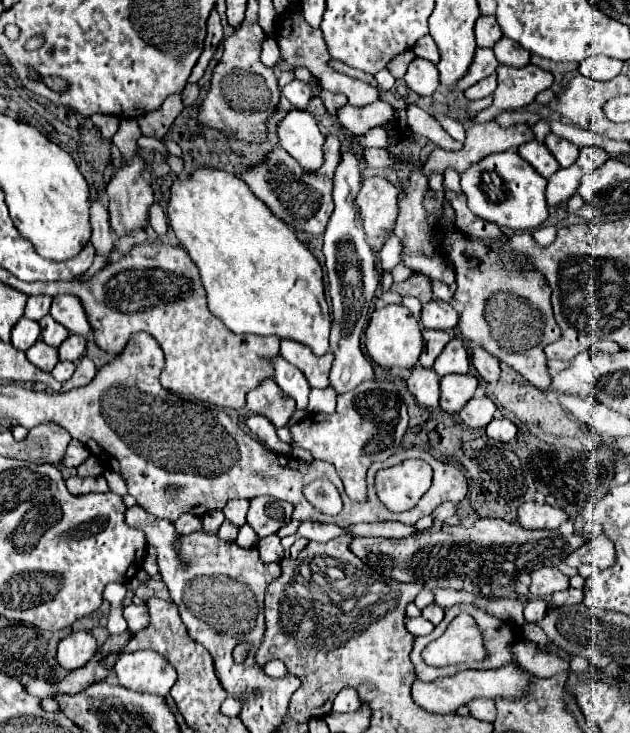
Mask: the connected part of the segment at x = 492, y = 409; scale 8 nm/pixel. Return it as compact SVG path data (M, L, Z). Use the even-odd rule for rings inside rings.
M484 396L484 398L472 398L462 410L460 410L460 418L464 420L466 426L470 428L482 428L488 426L492 422L496 414L496 404Z

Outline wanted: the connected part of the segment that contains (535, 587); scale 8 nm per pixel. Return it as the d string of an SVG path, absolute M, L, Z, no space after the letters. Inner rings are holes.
M538 568L532 574L530 582L530 594L534 598L550 598L554 592L566 590L568 576L564 576L558 568Z

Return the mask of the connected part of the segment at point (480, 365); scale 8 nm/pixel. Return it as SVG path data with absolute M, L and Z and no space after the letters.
M476 348L472 352L472 364L476 368L476 372L488 382L488 384L494 384L498 382L500 378L500 362L498 358L494 358L492 354L488 354L484 348Z

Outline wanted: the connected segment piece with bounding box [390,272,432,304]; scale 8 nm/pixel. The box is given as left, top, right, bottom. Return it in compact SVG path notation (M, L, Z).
M412 274L410 280L402 282L402 284L392 284L394 292L402 294L402 296L416 296L422 304L426 304L432 298L432 288L430 288L430 278L426 274Z

